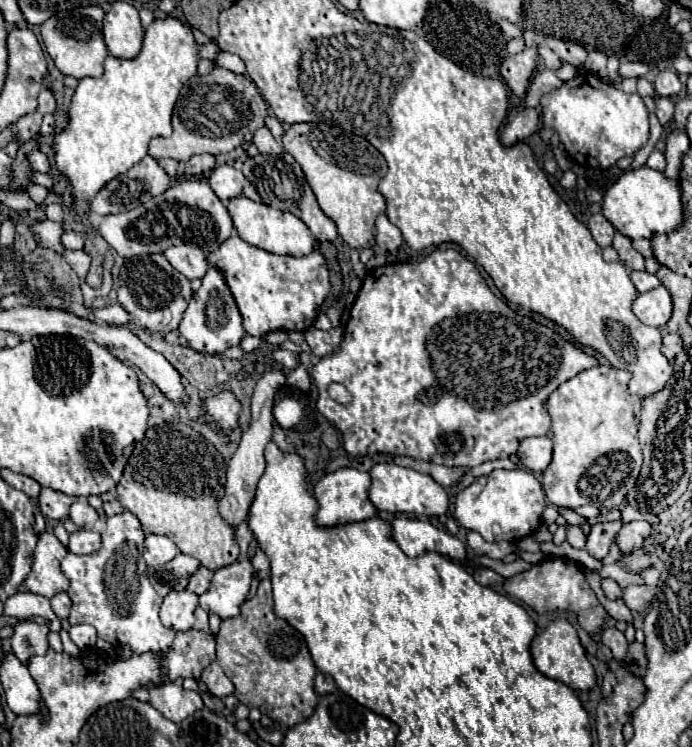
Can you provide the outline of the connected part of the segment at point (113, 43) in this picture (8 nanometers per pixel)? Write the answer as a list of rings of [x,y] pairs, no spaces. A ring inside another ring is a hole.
[[[114,1],[104,15],[102,35],[110,55],[118,59],[136,57],[144,39],[144,27],[140,25],[136,7],[130,1]]]

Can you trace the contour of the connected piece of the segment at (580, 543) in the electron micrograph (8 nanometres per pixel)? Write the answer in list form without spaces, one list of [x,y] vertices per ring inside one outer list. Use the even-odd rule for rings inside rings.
[[[576,525],[576,527],[568,527],[568,543],[576,549],[584,549],[584,543],[586,543],[586,537],[582,533],[582,529]]]

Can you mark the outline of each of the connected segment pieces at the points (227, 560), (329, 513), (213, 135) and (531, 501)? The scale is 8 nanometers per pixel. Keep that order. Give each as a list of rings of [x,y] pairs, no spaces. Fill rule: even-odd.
[[[172,423],[146,431],[116,489],[120,503],[140,519],[144,531],[170,537],[182,553],[214,571],[234,563],[240,555],[236,529],[218,513],[224,485],[226,463],[220,451],[190,425]]]
[[[344,467],[344,469],[338,469],[338,471],[322,477],[314,485],[314,499],[318,503],[318,511],[316,511],[314,521],[320,527],[338,527],[338,525],[358,523],[358,521],[366,521],[366,519],[376,517],[378,511],[368,499],[368,485],[370,485],[370,475],[362,473],[354,467]]]
[[[214,67],[210,75],[206,77],[196,75],[182,87],[172,115],[174,133],[168,139],[164,137],[152,139],[150,155],[154,159],[170,157],[176,161],[188,161],[192,155],[200,153],[210,155],[230,153],[238,145],[250,143],[252,133],[264,125],[266,117],[268,117],[266,103],[248,75],[236,75],[228,69]],[[184,123],[194,123],[194,129],[186,127]]]
[[[496,469],[458,493],[454,515],[464,529],[480,533],[486,541],[518,541],[532,535],[540,527],[540,515],[544,507],[546,503],[542,485],[530,471]]]

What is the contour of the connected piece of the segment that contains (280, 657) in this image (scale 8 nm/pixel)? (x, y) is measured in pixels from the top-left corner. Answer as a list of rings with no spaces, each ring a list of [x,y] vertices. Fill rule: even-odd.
[[[270,577],[260,581],[256,595],[244,601],[238,617],[222,621],[216,635],[216,661],[234,683],[234,695],[240,703],[276,717],[284,727],[308,719],[318,703],[314,693],[316,665],[308,655],[304,637],[288,621],[274,615]]]

